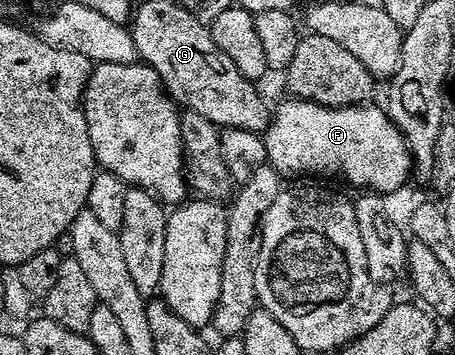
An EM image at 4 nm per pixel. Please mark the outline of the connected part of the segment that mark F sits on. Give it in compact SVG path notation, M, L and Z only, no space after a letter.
M294 96L286 99L270 115L267 129L262 135L267 149L266 161L281 176L287 174L324 174L327 178L344 178L364 191L391 196L403 186L403 181L413 174L410 148L401 131L391 122L382 105L322 106Z

